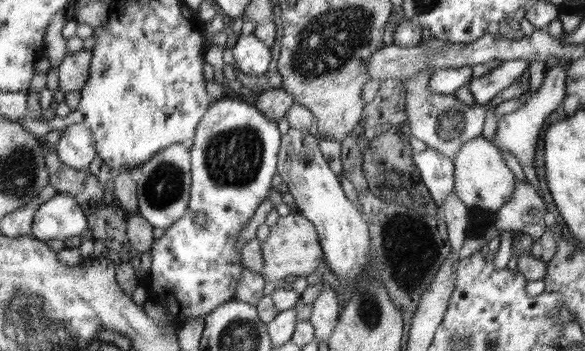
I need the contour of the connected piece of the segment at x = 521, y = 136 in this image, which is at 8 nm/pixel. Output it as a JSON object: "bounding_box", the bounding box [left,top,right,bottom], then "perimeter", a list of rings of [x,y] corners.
{"bounding_box":[496,60,569,168],"perimeter":[[[561,60],[559,65],[549,68],[545,73],[545,80],[541,84],[541,88],[537,92],[531,93],[521,108],[498,119],[496,145],[499,148],[509,150],[521,166],[530,164],[535,168],[535,152],[537,152],[537,142],[539,142],[539,136],[541,136],[541,128],[545,128],[547,118],[561,106],[563,98],[565,98],[566,71],[561,67],[565,63],[569,64],[566,60]]]}

